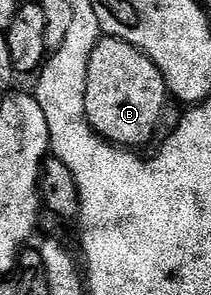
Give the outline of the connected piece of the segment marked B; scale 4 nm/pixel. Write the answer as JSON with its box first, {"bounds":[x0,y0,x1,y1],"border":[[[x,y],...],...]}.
{"bounds":[86,36,167,148],"border":[[[106,36],[98,41],[86,69],[86,118],[101,138],[123,148],[138,148],[134,146],[153,143],[157,120],[167,103],[166,78],[160,68],[156,68],[156,64],[144,56],[144,52],[119,38]]]}

